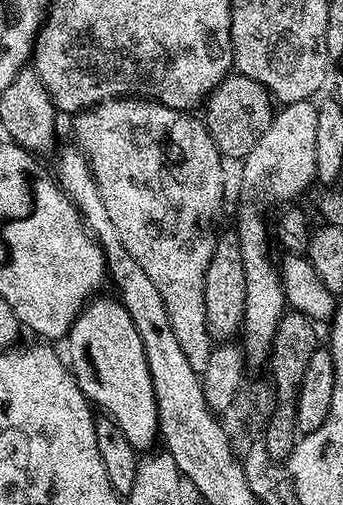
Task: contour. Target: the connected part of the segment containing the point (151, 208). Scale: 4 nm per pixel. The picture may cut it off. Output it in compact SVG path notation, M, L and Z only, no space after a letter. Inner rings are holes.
M124 98L97 104L78 113L74 120L78 147L89 162L97 190L101 192L101 202L109 210L109 218L117 226L125 250L141 262L145 274L157 286L181 351L189 358L189 366L202 374L209 366L213 349L213 336L205 318L205 274L209 270L209 258L213 258L213 250L221 238L220 229L215 227L223 212L227 180L223 177L224 157L219 155L219 147L207 133L206 123L191 116L194 115L165 106L158 100ZM171 148L179 148L175 161L171 161Z

